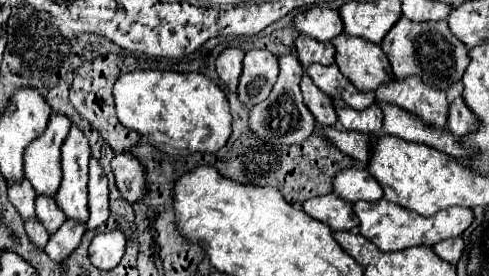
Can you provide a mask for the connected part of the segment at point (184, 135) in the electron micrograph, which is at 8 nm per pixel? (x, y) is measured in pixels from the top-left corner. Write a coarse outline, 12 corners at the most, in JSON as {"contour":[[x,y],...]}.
{"contour":[[131,71],[123,127],[167,155],[215,153],[225,93],[203,73]]}

